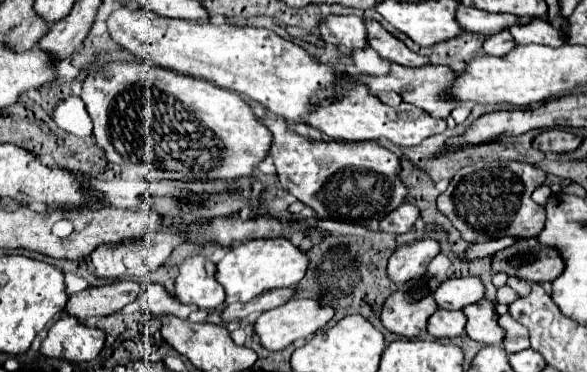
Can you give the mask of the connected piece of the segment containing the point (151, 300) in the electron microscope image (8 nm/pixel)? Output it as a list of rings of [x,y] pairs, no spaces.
[[[150,283],[146,291],[140,295],[140,301],[144,303],[144,311],[148,311],[154,317],[164,317],[166,313],[172,313],[180,319],[188,319],[188,315],[196,309],[196,305],[184,305],[176,301],[176,297],[170,295],[160,283]]]

